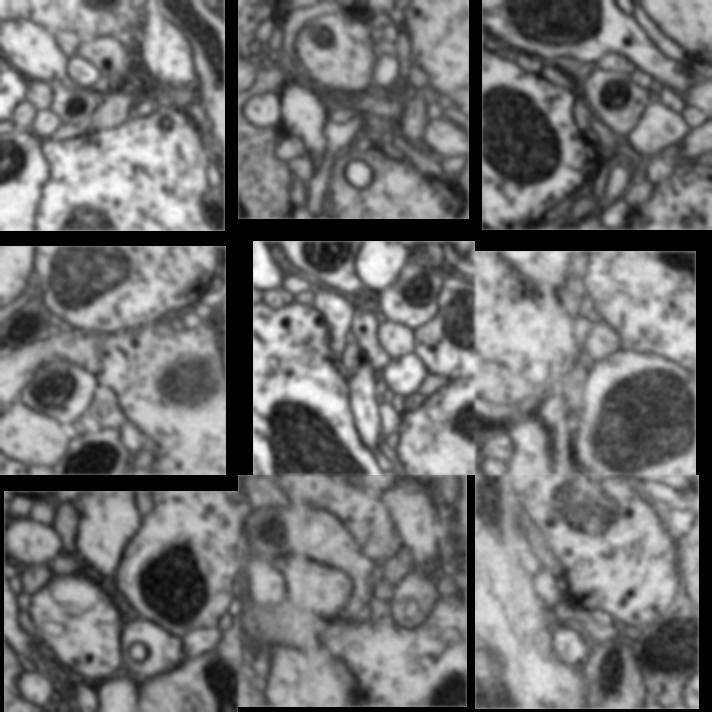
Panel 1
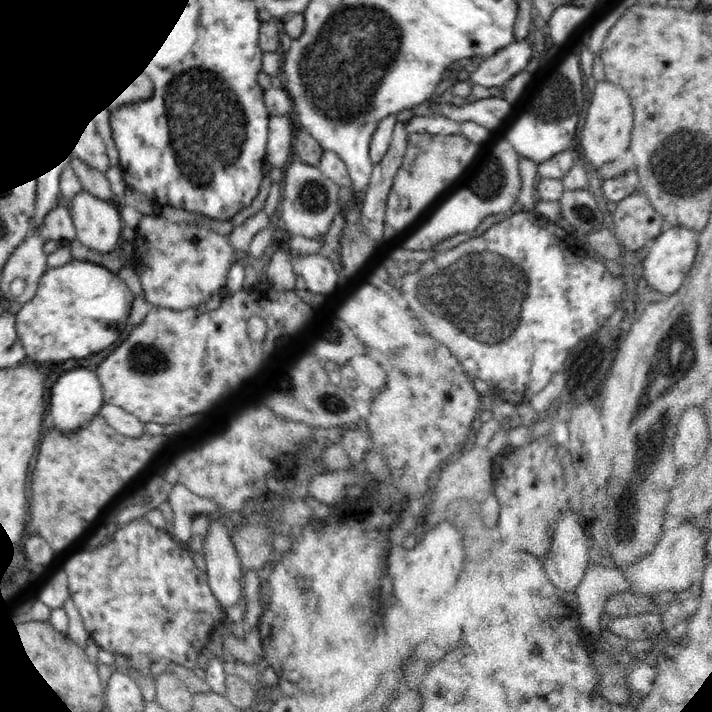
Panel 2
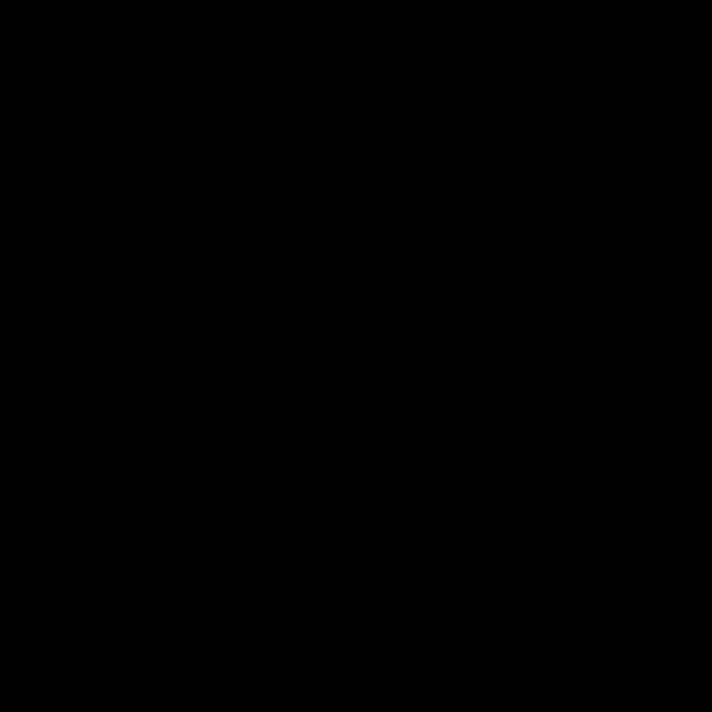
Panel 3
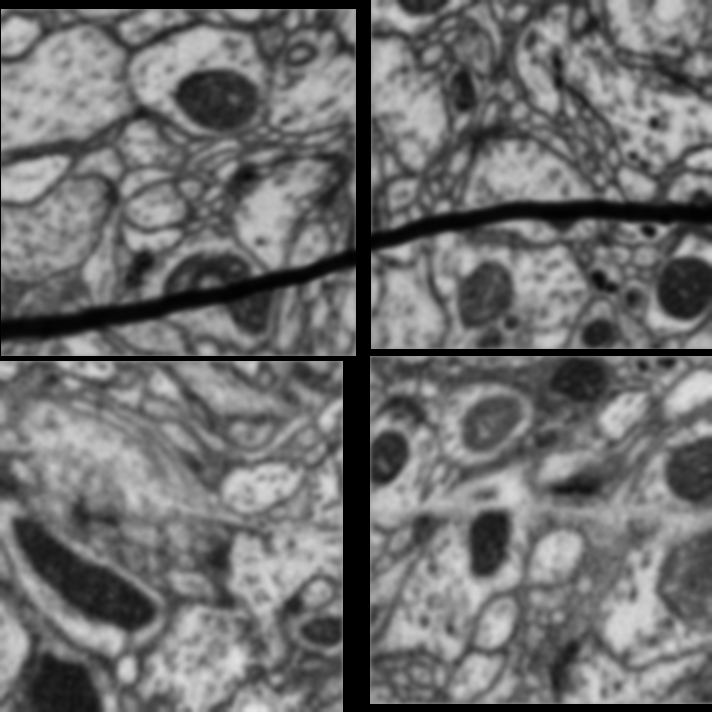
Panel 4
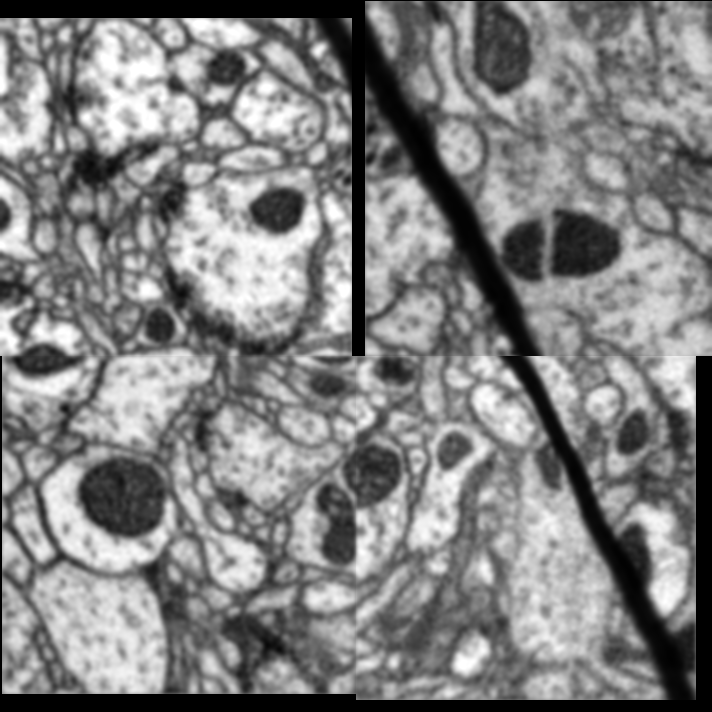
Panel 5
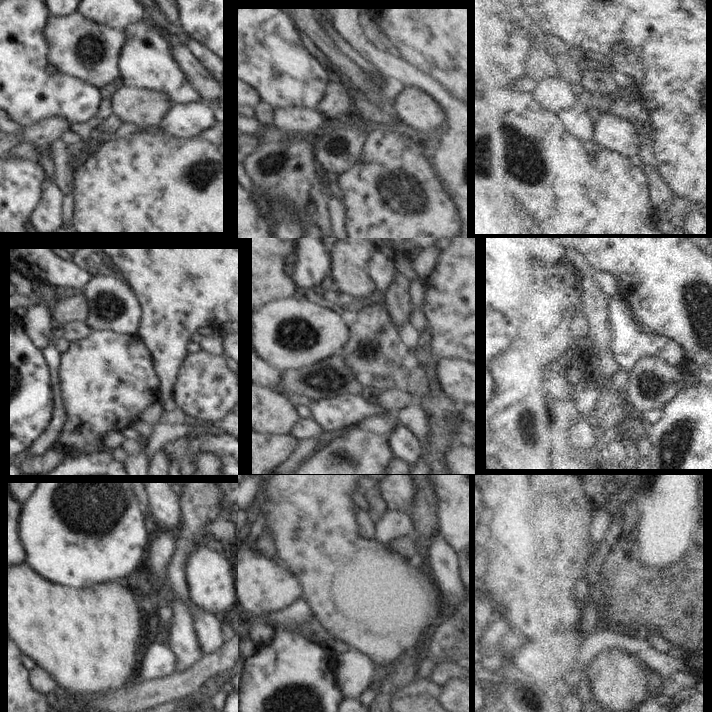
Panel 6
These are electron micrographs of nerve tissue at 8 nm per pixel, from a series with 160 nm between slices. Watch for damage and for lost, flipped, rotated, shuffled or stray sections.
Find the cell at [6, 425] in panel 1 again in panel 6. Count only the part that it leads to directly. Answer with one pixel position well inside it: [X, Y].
[258, 408]

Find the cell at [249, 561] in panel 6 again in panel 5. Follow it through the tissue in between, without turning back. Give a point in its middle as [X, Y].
[320, 598]

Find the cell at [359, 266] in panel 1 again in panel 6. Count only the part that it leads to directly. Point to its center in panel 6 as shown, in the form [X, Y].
[108, 2]

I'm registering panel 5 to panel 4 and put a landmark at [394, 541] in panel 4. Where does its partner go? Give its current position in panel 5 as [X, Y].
[579, 345]

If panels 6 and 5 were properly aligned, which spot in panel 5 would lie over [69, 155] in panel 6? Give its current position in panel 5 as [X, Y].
[163, 188]

